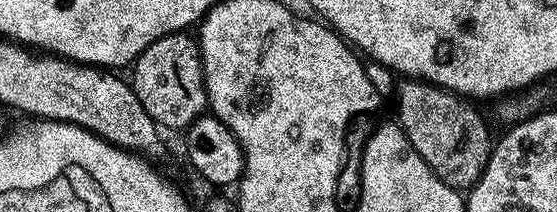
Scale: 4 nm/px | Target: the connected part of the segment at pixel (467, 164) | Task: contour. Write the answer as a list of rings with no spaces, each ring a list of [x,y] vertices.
[[[404,80],[395,89],[394,102],[396,102],[396,114],[398,125],[408,137],[408,143],[426,160],[426,164],[452,190],[467,192],[472,185],[482,176],[482,172],[488,167],[488,158],[492,155],[494,145],[493,135],[488,135],[488,128],[484,124],[484,118],[475,110],[469,99],[453,94],[450,90],[443,90],[432,82],[419,80]]]

